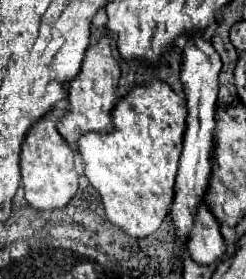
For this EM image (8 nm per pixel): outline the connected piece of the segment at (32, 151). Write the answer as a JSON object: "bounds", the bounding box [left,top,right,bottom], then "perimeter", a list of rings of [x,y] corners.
{"bounds":[20,107,78,209],"perimeter":[[[64,107],[54,109],[50,115],[44,115],[26,135],[20,153],[20,175],[26,191],[26,201],[34,209],[56,209],[64,207],[78,189],[78,173],[74,171],[74,151],[56,131],[58,119],[66,115]]]}

